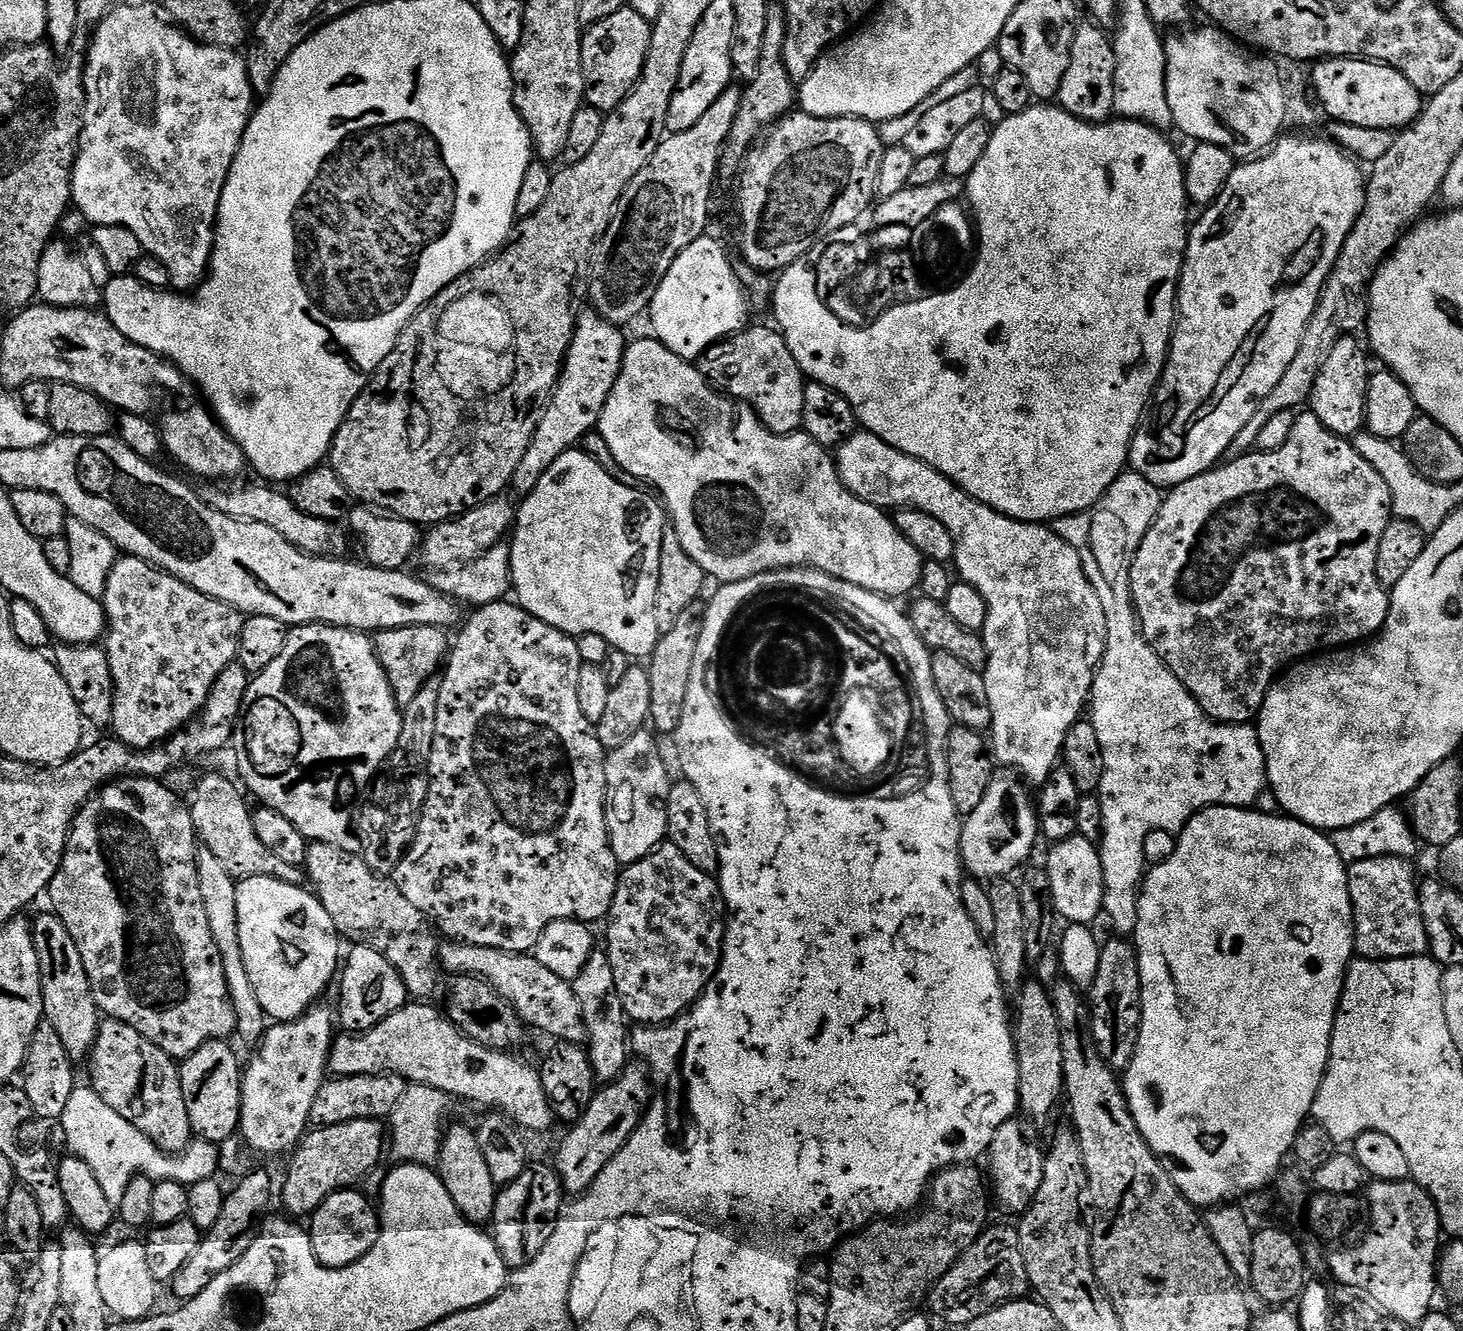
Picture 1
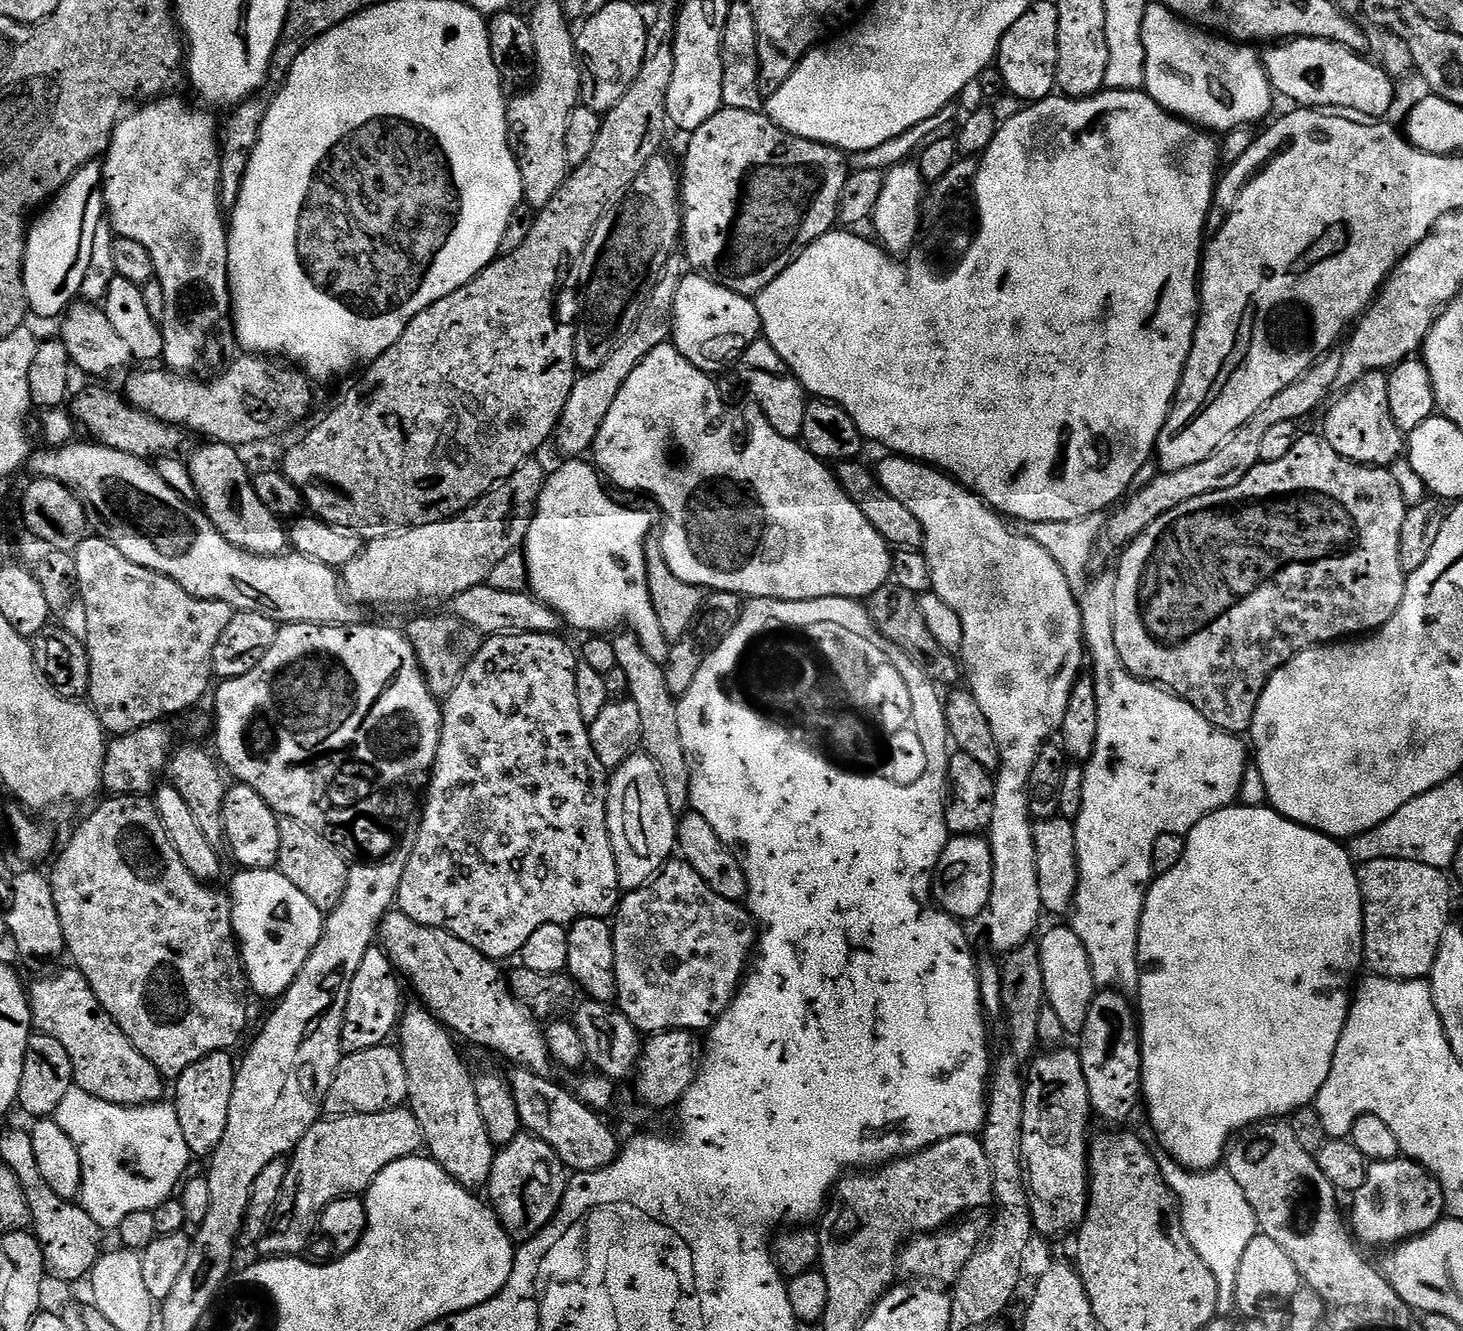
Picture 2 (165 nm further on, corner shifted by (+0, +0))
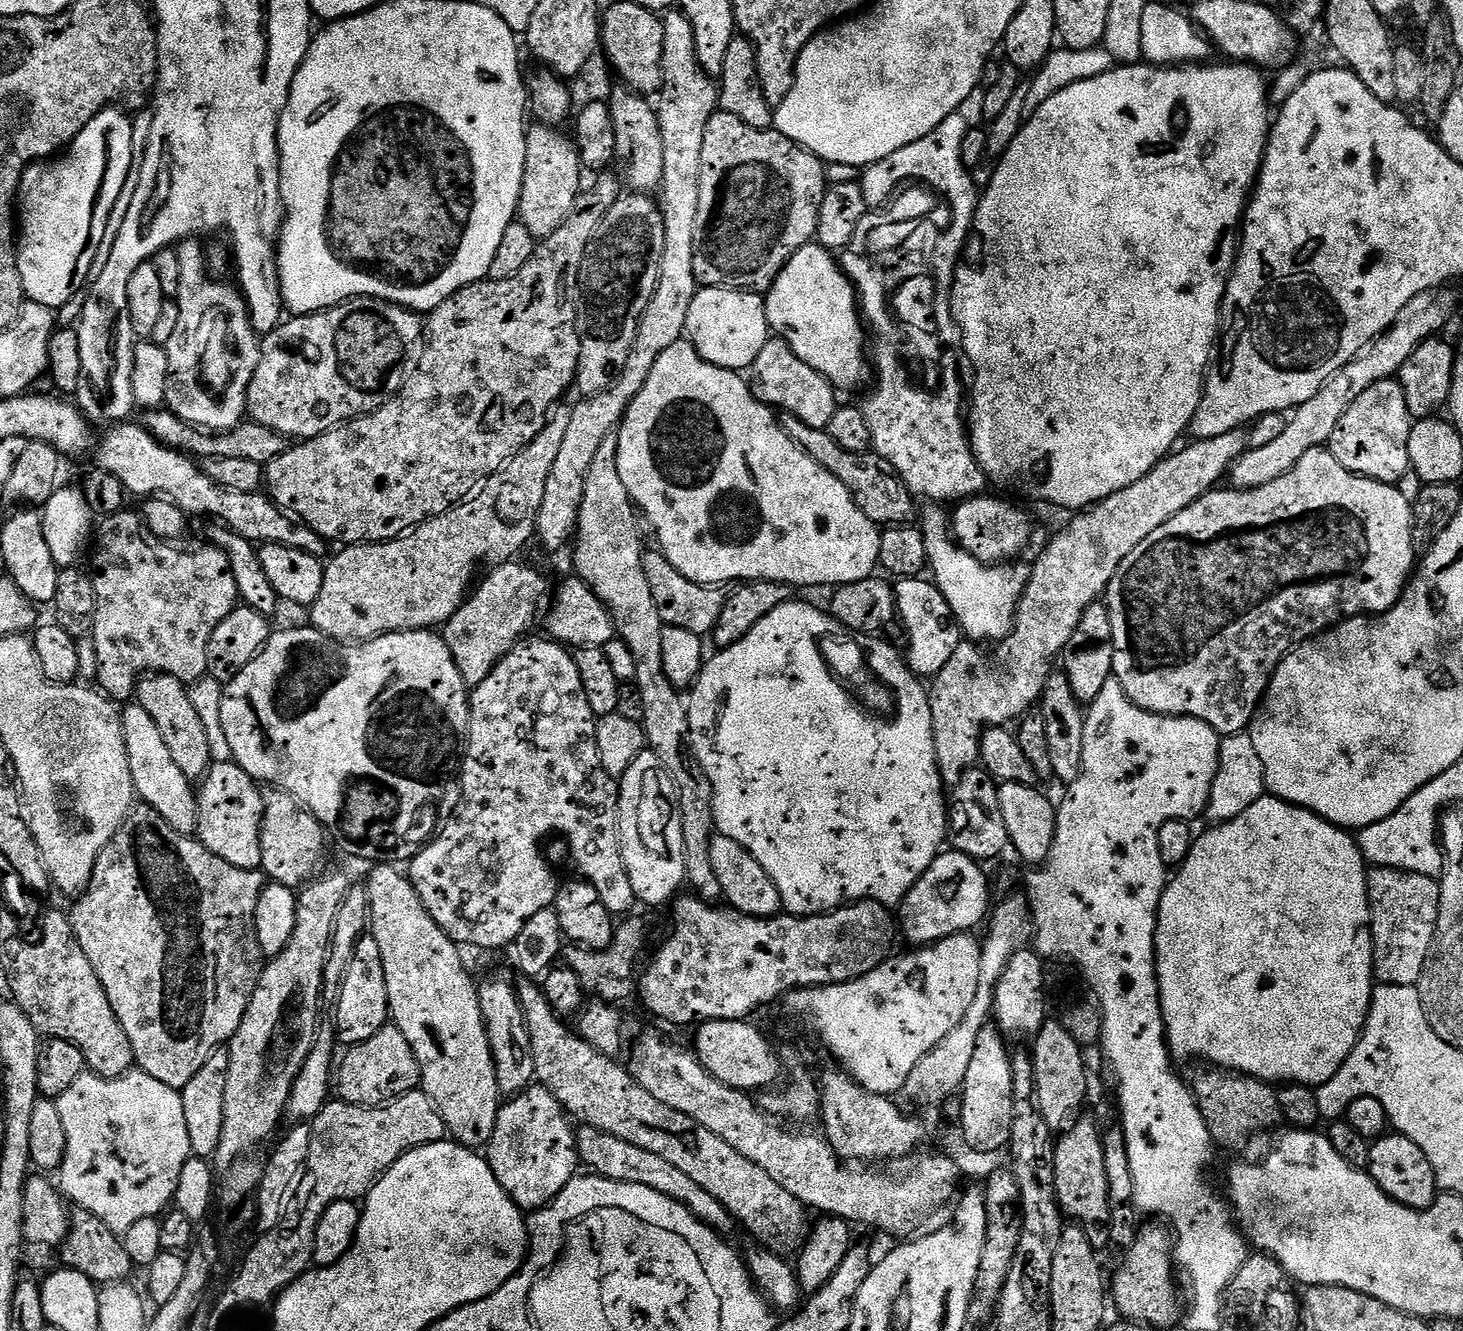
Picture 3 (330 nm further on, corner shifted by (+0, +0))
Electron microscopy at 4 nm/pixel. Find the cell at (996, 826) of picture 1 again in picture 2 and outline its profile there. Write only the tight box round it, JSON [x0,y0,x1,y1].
[932,835,994,922]

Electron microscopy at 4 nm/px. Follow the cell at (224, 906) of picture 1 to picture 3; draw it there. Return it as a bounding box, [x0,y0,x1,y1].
[122,702,198,836]

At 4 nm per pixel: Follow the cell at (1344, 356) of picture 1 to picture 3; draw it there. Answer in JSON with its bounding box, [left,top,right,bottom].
[1330,379,1414,485]

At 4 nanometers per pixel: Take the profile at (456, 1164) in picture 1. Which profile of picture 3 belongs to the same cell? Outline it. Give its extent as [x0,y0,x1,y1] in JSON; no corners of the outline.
[366,862,502,1149]

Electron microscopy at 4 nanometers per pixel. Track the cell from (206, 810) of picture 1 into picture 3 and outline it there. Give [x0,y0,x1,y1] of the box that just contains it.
[134,672,213,778]

